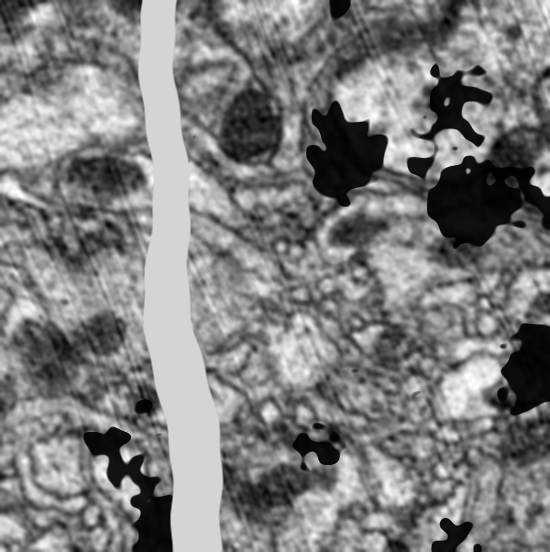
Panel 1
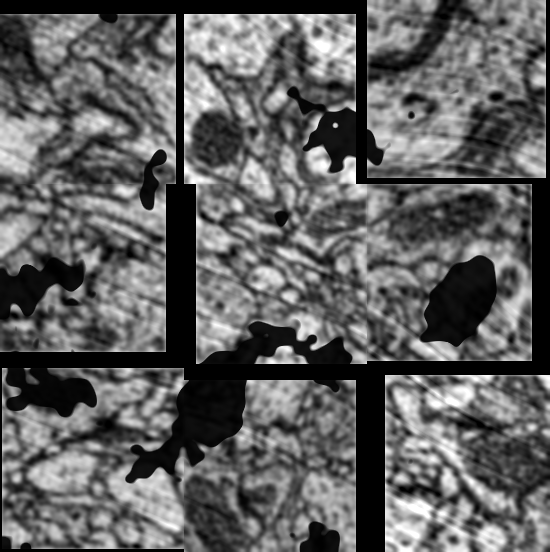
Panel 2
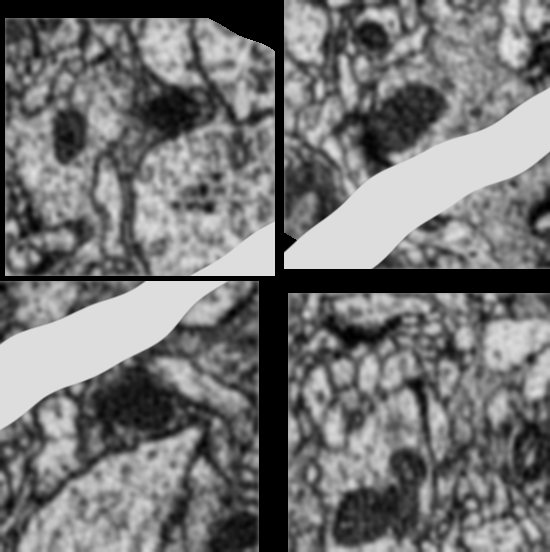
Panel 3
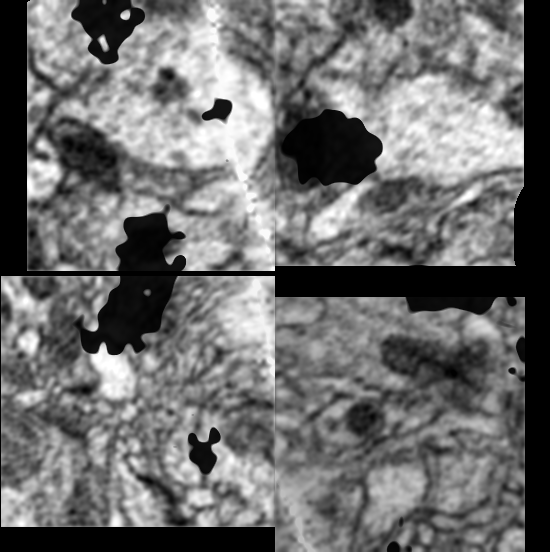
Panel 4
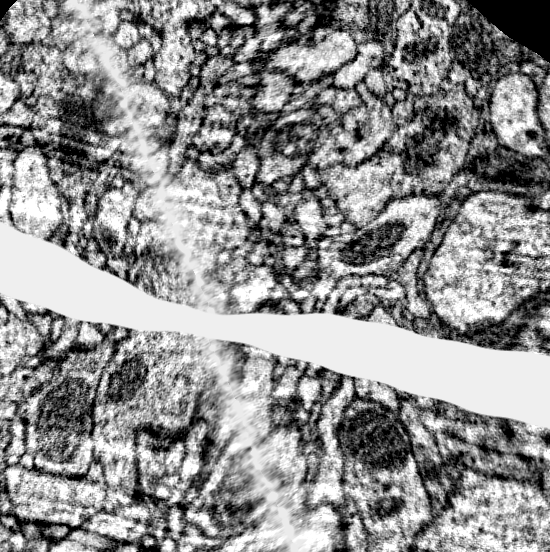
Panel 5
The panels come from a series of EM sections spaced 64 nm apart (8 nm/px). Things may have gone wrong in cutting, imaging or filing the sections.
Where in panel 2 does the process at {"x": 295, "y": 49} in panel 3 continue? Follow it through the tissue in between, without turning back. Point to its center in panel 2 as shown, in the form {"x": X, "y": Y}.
{"x": 141, "y": 486}

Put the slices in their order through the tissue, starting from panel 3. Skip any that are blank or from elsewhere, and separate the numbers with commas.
3, 4, 1, 5, 2

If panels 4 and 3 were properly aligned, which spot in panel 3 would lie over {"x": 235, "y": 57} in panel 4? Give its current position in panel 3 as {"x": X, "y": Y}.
{"x": 233, "y": 300}

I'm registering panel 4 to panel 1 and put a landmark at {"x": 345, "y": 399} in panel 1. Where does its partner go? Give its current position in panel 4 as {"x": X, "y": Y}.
{"x": 195, "y": 368}

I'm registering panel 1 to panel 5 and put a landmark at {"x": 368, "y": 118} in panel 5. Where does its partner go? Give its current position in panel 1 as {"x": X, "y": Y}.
{"x": 454, "y": 309}

